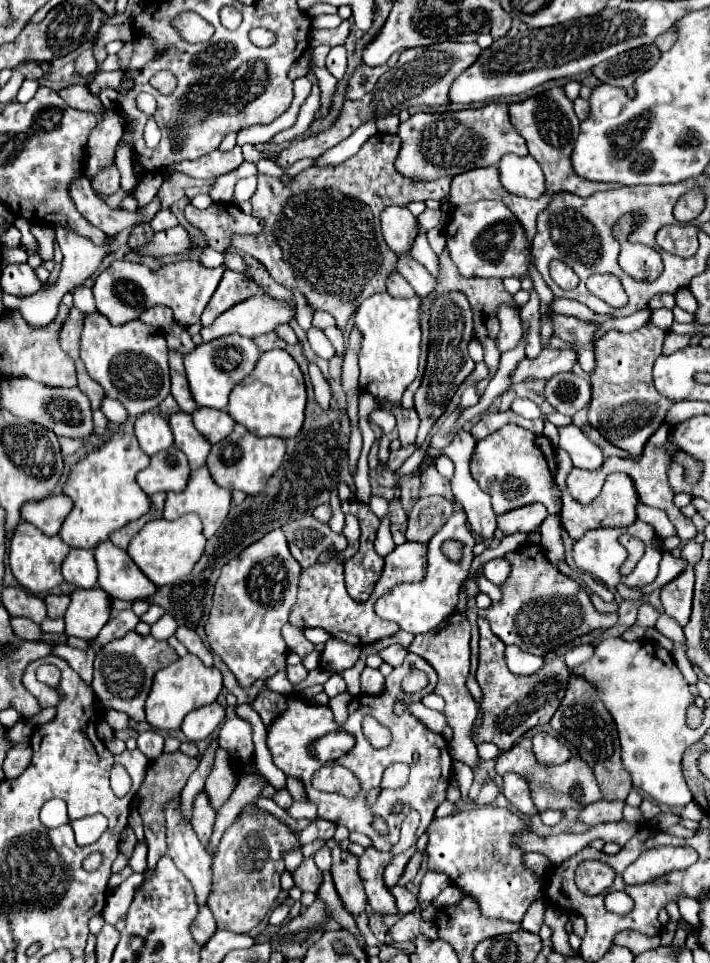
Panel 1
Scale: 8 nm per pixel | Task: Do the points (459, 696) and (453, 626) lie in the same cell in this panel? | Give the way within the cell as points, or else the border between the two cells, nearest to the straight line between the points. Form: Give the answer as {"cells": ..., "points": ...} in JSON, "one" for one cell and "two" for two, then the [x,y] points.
{"cells":"one","points":[[457,680]]}

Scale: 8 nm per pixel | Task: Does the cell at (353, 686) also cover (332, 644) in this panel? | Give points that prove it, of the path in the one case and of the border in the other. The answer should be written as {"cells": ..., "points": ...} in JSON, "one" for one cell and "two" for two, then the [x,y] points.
{"cells":"two","points":[[340,674],[342,671],[352,668],[359,661],[361,654]]}

